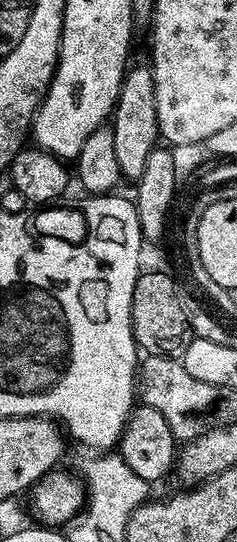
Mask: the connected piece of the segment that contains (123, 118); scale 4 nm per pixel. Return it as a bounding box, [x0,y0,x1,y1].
[110,63,161,182]

